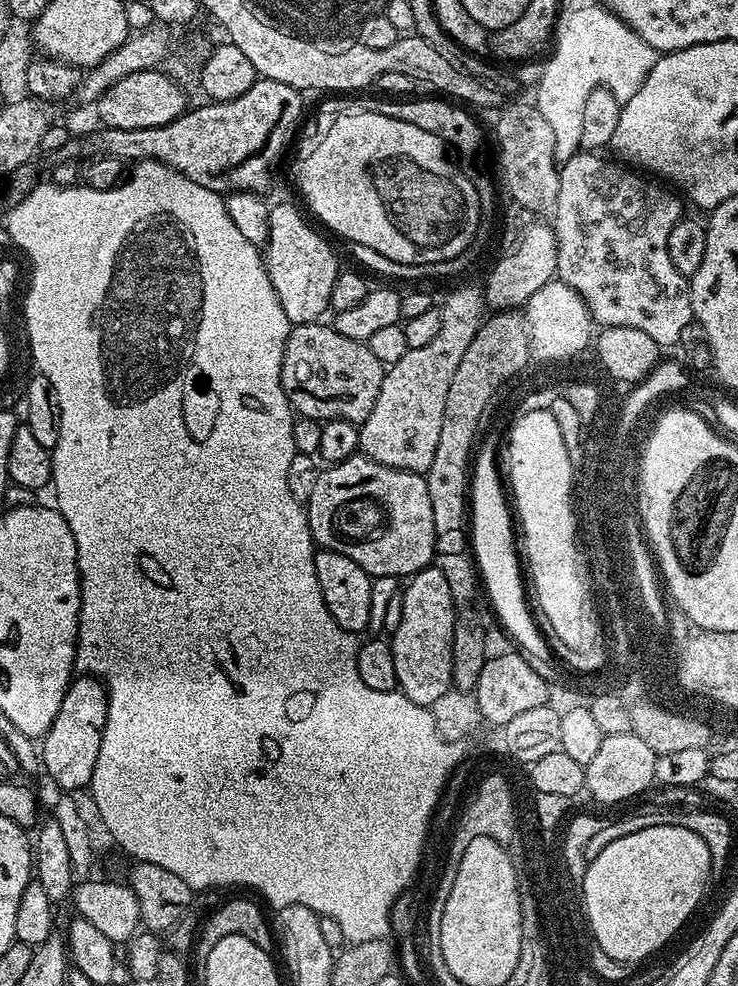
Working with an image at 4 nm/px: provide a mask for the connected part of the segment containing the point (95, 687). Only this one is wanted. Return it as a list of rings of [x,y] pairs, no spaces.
[[[87,674],[77,675],[68,685],[62,706],[58,706],[58,715],[54,717],[54,722],[50,722],[50,730],[46,730],[38,744],[39,763],[44,763],[45,770],[52,778],[51,783],[57,789],[76,794],[91,785],[107,717],[108,694],[105,685]]]

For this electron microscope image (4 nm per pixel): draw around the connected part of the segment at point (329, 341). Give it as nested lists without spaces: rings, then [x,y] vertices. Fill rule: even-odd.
[[[317,322],[298,324],[289,331],[282,354],[280,381],[293,413],[321,422],[345,420],[359,426],[370,414],[370,410],[374,410],[374,402],[378,402],[378,390],[384,381],[385,371],[385,365],[368,349],[365,341],[345,338],[332,328],[331,323]]]

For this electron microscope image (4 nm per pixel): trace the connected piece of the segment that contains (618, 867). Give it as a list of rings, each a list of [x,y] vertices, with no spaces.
[[[650,826],[610,842],[589,859],[585,870],[583,905],[591,939],[611,959],[623,962],[646,959],[691,918],[692,911],[704,896],[708,876],[712,875],[712,859],[710,850],[706,850],[706,842],[682,826]]]

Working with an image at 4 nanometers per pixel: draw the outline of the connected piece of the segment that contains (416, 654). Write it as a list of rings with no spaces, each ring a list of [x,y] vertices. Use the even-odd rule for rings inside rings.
[[[435,566],[423,568],[402,588],[402,622],[390,633],[398,688],[410,702],[435,706],[452,687],[452,639],[458,609],[453,603],[454,585]]]

